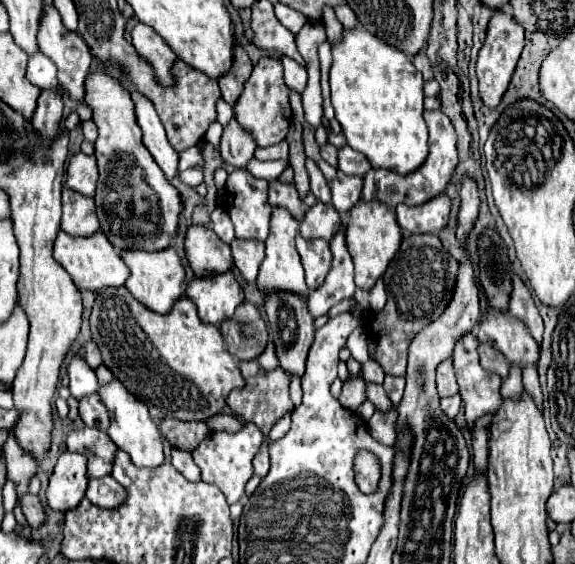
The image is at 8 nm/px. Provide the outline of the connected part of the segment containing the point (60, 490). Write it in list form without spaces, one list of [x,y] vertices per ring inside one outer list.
[[[63,453],[49,477],[45,491],[47,505],[55,511],[69,511],[85,497],[87,489],[87,461],[79,453]]]

